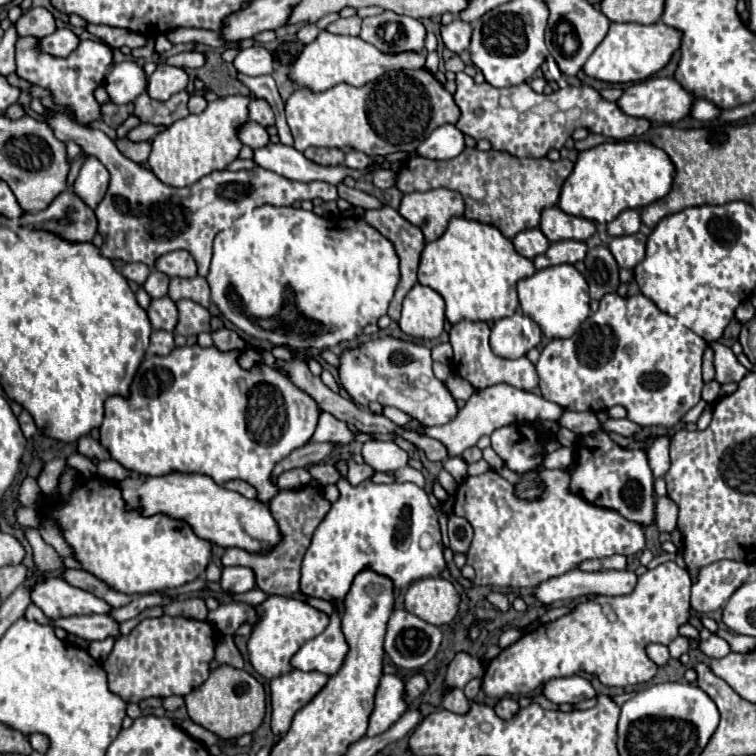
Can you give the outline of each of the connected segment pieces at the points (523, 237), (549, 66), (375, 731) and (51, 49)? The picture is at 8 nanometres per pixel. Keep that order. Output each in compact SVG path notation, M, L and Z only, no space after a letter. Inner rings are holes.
M532 228L532 230L524 230L520 234L516 234L512 238L512 244L516 248L516 252L524 258L536 258L538 254L544 254L550 246L550 242L546 240L546 236L538 230L538 228Z
M551 56L545 59L540 68L543 72L544 78L548 82L558 82L562 76L562 72L560 71L558 65Z
M384 674L376 692L376 706L370 716L368 736L378 736L386 732L406 710L404 702L404 682L394 674Z
M62 28L52 32L50 36L40 38L38 42L40 42L40 50L44 50L46 54L52 54L56 58L66 58L78 46L80 40L70 28Z

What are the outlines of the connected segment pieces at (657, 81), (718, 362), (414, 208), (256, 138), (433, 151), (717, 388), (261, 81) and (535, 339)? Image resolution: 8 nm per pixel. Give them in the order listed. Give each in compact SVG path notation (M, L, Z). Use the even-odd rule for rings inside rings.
M654 76L624 88L618 106L628 116L646 118L658 124L674 124L688 116L688 110L692 110L692 102L696 100L698 98L692 98L676 78Z
M712 342L708 344L714 350L714 368L716 368L716 380L720 384L730 384L730 382L738 382L746 376L746 368L736 360L736 356L732 354L732 350L720 342Z
M448 188L410 192L404 194L398 212L408 222L418 226L430 242L444 234L450 218L464 214L464 200L458 192Z
M244 122L244 126L240 126L240 142L254 148L262 148L268 144L268 132L264 126L260 126L258 122Z
M444 124L416 148L416 154L432 160L448 160L458 156L464 148L464 134L454 124Z
M714 380L705 384L701 393L701 398L704 400L704 391L706 391L706 402L712 403L721 395L721 385Z
M238 74L238 78L250 88L250 92L254 96L260 96L264 100L270 102L272 110L274 112L284 112L284 102L276 90L276 82L272 76L256 76L256 78L250 78L250 76L244 76L244 74Z
M516 312L492 326L490 346L492 352L502 358L522 358L540 344L540 338L540 326L532 318Z

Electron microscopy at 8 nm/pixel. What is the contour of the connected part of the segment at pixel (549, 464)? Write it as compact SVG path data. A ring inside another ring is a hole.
M558 448L556 452L550 452L544 456L544 466L546 468L568 468L574 462L574 450L572 448Z

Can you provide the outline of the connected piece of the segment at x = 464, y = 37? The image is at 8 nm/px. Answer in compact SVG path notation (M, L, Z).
M454 18L450 24L440 24L442 42L454 54L462 54L470 46L470 34L472 34L472 26L458 18Z

